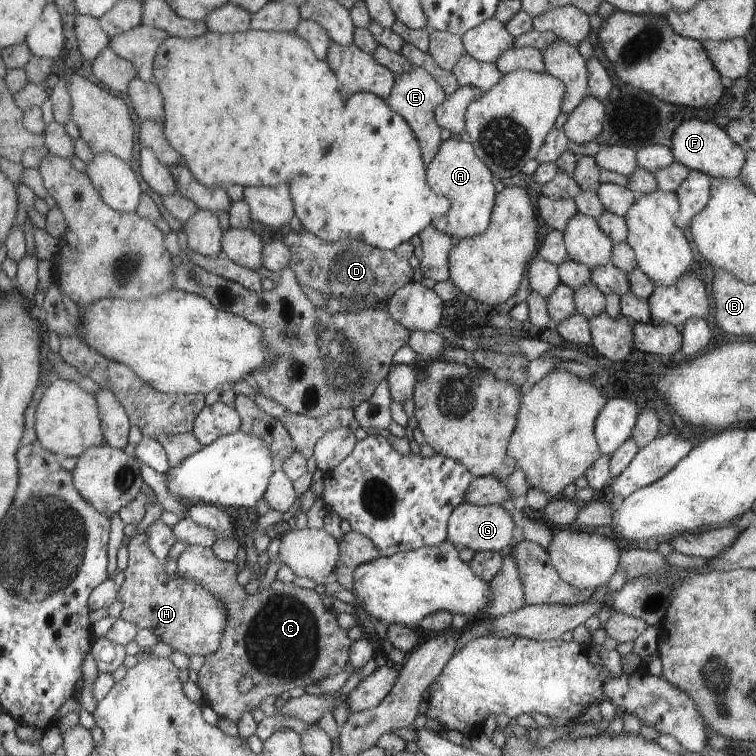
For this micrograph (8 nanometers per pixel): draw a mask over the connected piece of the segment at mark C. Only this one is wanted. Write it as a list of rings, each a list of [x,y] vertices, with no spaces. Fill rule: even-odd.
[[[188,545],[177,559],[177,570],[183,577],[198,581],[201,585],[204,585],[211,593],[218,595],[227,608],[227,626],[225,628],[225,634],[221,640],[221,647],[214,652],[213,655],[208,655],[205,657],[204,664],[198,671],[197,685],[203,692],[204,700],[206,700],[206,704],[208,704],[207,706],[213,708],[220,718],[228,718],[228,720],[232,720],[232,722],[238,722],[245,712],[252,712],[252,710],[259,706],[260,702],[266,698],[276,698],[285,690],[288,692],[296,686],[301,686],[304,689],[309,684],[317,683],[318,681],[322,680],[322,678],[326,678],[328,676],[328,672],[330,672],[330,674],[336,674],[336,672],[338,672],[338,670],[340,670],[340,668],[346,664],[346,660],[348,660],[348,654],[350,654],[350,652],[348,652],[348,648],[351,647],[350,644],[353,644],[353,642],[350,642],[350,638],[348,638],[346,630],[342,630],[342,628],[338,626],[338,622],[336,622],[336,616],[334,616],[330,610],[326,610],[326,608],[324,608],[324,604],[322,604],[322,598],[320,598],[320,595],[314,589],[303,589],[294,583],[285,583],[277,579],[272,581],[268,587],[262,589],[256,588],[255,586],[247,587],[240,585],[236,581],[238,573],[236,570],[241,565],[240,559],[241,557],[237,557],[232,561],[221,561],[212,553],[211,547],[203,547],[202,545]],[[244,674],[248,674],[248,676],[252,678],[253,682],[252,689],[249,692],[246,692],[246,694],[240,693],[236,686],[238,680],[240,680],[240,677],[244,676]]]

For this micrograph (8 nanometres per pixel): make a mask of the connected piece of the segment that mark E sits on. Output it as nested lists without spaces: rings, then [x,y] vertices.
[[[414,67],[410,72],[402,73],[398,76],[393,84],[393,90],[385,98],[386,104],[399,114],[413,130],[417,138],[424,164],[428,167],[433,161],[434,156],[437,155],[438,147],[441,146],[442,138],[440,132],[442,128],[437,123],[434,116],[434,111],[439,104],[446,100],[447,94],[440,88],[440,85],[428,74],[424,68]]]

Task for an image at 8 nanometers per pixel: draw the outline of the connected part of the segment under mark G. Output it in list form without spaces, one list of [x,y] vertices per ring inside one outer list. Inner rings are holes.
[[[465,501],[454,510],[448,522],[448,541],[458,548],[478,551],[503,552],[514,538],[514,522],[502,505],[479,505]]]

